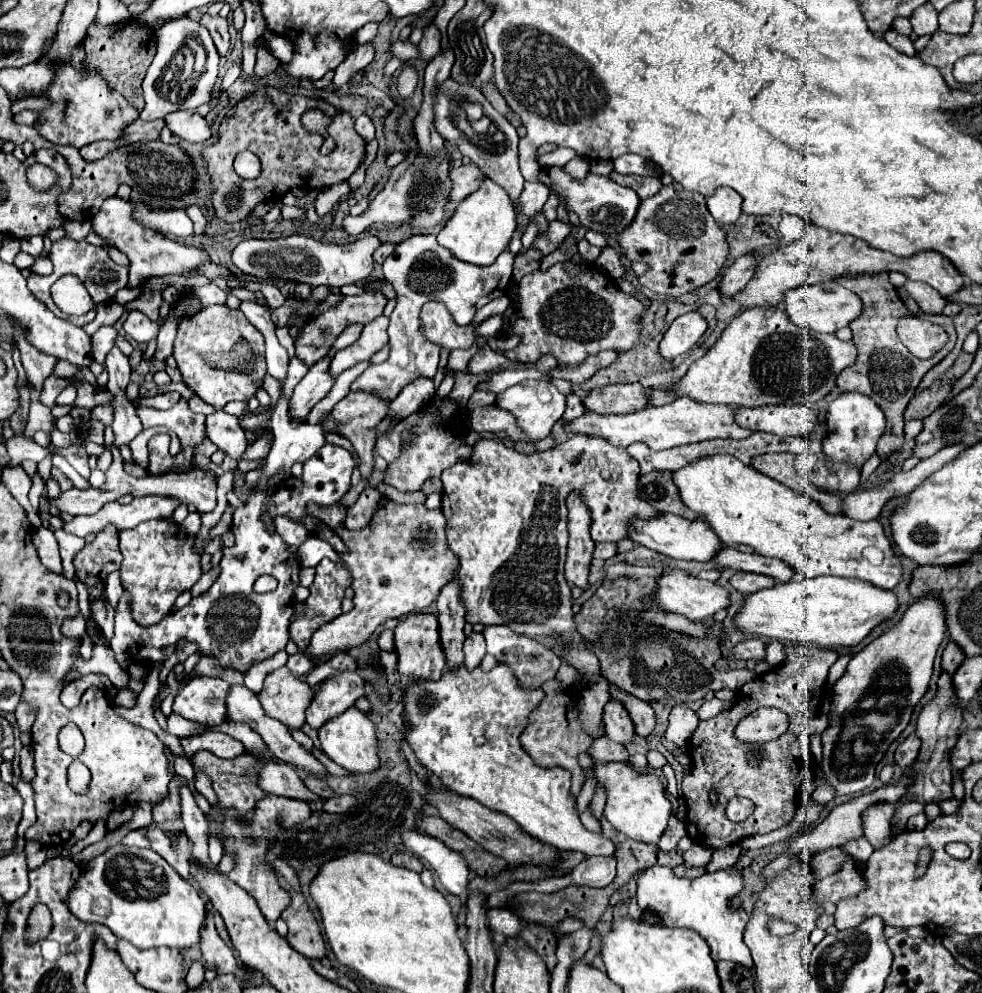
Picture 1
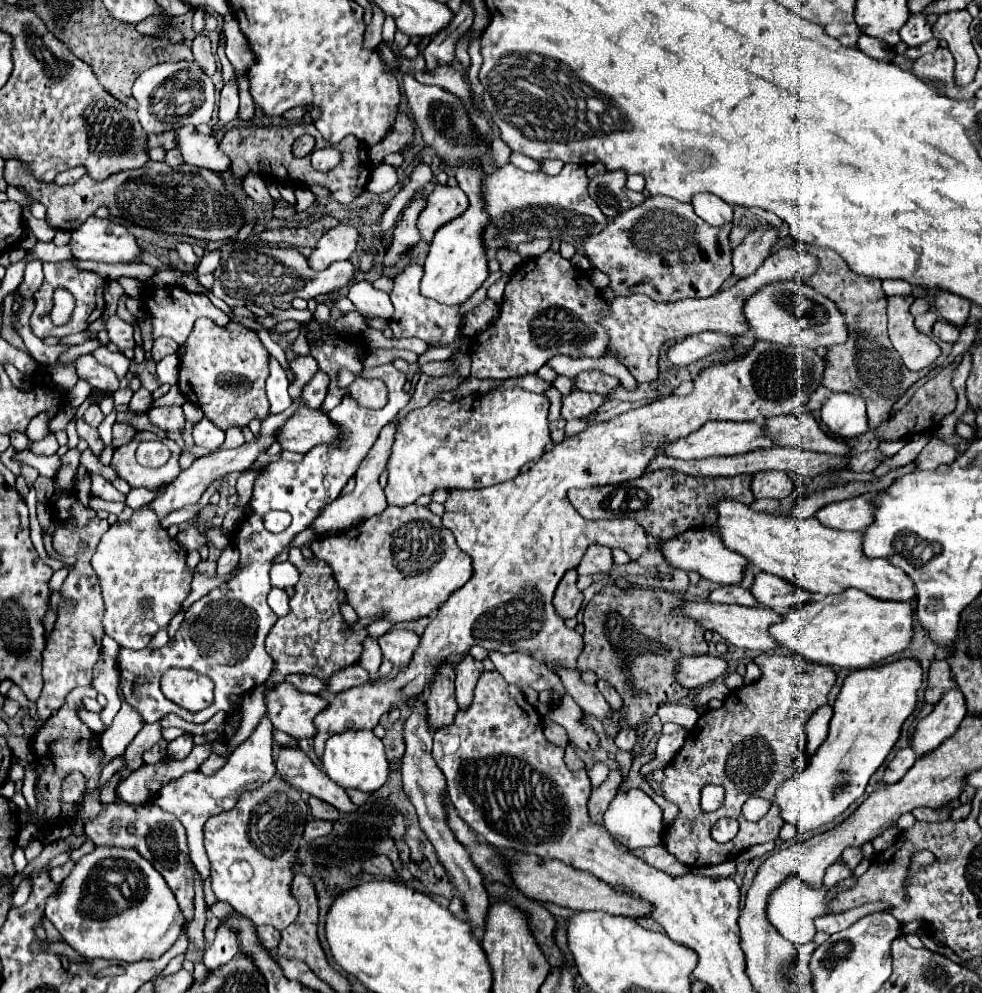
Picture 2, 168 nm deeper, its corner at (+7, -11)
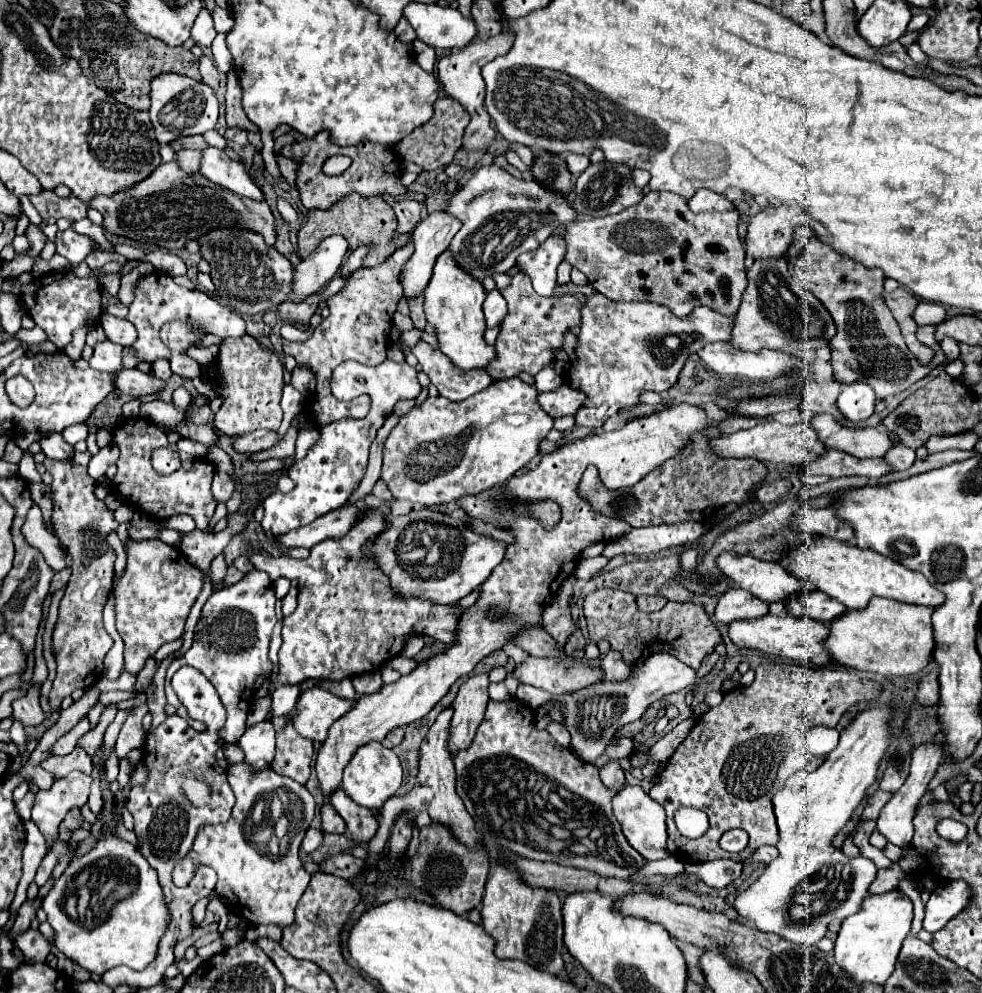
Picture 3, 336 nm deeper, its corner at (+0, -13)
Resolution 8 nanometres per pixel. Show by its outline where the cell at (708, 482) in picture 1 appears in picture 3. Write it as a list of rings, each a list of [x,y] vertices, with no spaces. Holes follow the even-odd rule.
[[[827,537],[807,539],[799,549],[791,549],[781,563],[791,575],[815,585],[815,589],[841,601],[847,609],[863,609],[875,595],[927,607],[937,607],[945,599],[943,593],[939,593],[921,573],[915,573],[871,549],[859,549],[857,545],[851,547],[845,541],[831,541]]]

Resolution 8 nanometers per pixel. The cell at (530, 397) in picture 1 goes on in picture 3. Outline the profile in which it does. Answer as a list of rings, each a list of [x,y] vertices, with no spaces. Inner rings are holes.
[[[517,377],[493,381],[481,393],[453,403],[445,397],[429,397],[425,403],[413,407],[401,417],[397,427],[385,441],[383,449],[383,471],[381,479],[389,485],[395,499],[411,501],[413,505],[439,505],[451,503],[463,495],[479,495],[495,485],[503,485],[521,467],[525,467],[537,453],[541,441],[553,427],[553,417],[549,417],[537,401],[539,391],[535,385],[527,385]]]

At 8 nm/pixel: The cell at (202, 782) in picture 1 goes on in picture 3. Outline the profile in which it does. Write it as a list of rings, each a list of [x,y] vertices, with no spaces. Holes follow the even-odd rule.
[[[237,763],[237,765],[229,767],[227,775],[229,775],[231,789],[237,797],[233,813],[231,813],[229,821],[219,823],[219,825],[205,825],[199,831],[191,853],[181,863],[175,865],[173,883],[179,887],[185,887],[193,877],[195,865],[209,865],[217,871],[217,877],[219,877],[217,885],[215,885],[215,893],[219,897],[227,899],[231,913],[237,913],[249,925],[273,923],[273,925],[285,929],[295,923],[297,903],[303,897],[303,893],[309,885],[309,877],[311,877],[299,859],[299,849],[301,849],[303,837],[315,817],[315,799],[307,791],[305,785],[299,785],[297,781],[283,777],[283,775],[275,773],[273,769],[255,773],[247,765]]]

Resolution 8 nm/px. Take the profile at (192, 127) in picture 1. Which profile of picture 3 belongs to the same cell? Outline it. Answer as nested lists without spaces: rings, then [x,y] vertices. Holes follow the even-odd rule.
[[[207,147],[201,153],[201,169],[199,169],[211,183],[223,185],[243,197],[251,199],[263,199],[259,187],[253,183],[245,167],[233,159],[227,157],[225,151],[217,147]]]

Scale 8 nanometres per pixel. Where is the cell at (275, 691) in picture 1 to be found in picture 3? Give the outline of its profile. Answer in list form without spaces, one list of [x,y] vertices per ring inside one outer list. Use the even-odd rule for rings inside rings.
[[[311,687],[303,691],[297,699],[293,727],[301,737],[307,737],[311,741],[325,741],[329,727],[343,713],[347,713],[351,705],[351,699],[341,699],[321,687]]]

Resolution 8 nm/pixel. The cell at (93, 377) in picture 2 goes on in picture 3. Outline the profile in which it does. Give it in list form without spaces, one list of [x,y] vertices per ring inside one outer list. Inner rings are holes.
[[[121,369],[115,373],[115,389],[133,397],[143,397],[149,393],[159,393],[165,387],[163,381],[149,377],[137,369]]]

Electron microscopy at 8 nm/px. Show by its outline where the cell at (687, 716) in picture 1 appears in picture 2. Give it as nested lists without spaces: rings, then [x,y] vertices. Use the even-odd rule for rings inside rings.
[[[666,703],[658,709],[658,717],[662,719],[662,723],[672,721],[676,725],[680,725],[682,729],[692,729],[694,723],[698,721],[700,713],[696,713],[694,707],[690,705],[682,705],[682,703]]]

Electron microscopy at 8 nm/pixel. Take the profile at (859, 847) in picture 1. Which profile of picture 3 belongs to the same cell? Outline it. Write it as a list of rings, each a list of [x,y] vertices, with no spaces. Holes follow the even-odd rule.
[[[935,735],[937,739],[929,741],[929,743],[921,743],[917,747],[911,749],[911,773],[905,781],[905,785],[893,795],[893,799],[881,809],[881,815],[877,819],[877,831],[883,833],[889,843],[895,843],[899,847],[907,847],[911,843],[911,837],[913,837],[913,817],[915,817],[915,807],[917,807],[917,801],[925,795],[927,791],[927,785],[931,781],[931,777],[935,775],[937,767],[941,765],[943,761],[943,753],[945,753],[945,745],[943,741],[939,739],[941,735]]]

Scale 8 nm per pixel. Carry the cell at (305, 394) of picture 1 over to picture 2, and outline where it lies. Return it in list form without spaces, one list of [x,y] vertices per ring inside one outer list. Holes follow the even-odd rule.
[[[294,399],[292,407],[288,407],[288,411],[278,413],[278,415],[270,415],[268,419],[264,419],[264,421],[262,421],[262,429],[260,429],[260,437],[254,439],[252,443],[246,443],[246,445],[236,447],[236,449],[230,449],[230,451],[214,451],[214,453],[210,453],[210,455],[194,461],[194,465],[188,467],[186,471],[182,471],[180,477],[176,479],[176,483],[172,483],[172,487],[166,489],[166,493],[162,493],[160,497],[156,497],[156,499],[152,501],[152,509],[154,509],[154,511],[158,513],[158,517],[162,519],[164,515],[168,515],[168,513],[172,513],[172,511],[176,511],[176,509],[182,509],[182,507],[186,507],[186,505],[196,503],[196,501],[202,497],[202,493],[210,487],[210,483],[214,483],[216,479],[220,479],[220,477],[224,477],[224,475],[228,475],[228,473],[248,471],[248,469],[252,467],[254,459],[274,443],[276,427],[280,427],[280,423],[284,423],[284,419],[288,419],[288,417],[292,415],[292,411],[296,411],[296,407],[300,407],[300,405],[304,405],[302,399]]]

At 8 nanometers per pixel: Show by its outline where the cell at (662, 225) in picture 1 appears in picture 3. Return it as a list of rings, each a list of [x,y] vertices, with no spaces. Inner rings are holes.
[[[647,193],[643,197],[643,201],[639,205],[633,205],[617,215],[609,215],[609,217],[601,217],[601,219],[593,219],[593,217],[579,217],[577,221],[573,221],[571,225],[567,225],[567,231],[565,231],[565,241],[567,241],[567,255],[565,259],[577,267],[579,271],[583,271],[587,275],[587,279],[593,283],[593,287],[603,293],[605,297],[609,297],[611,301],[653,301],[653,303],[659,303],[659,305],[665,305],[669,307],[677,317],[683,317],[683,315],[689,315],[691,309],[695,305],[707,305],[707,307],[713,307],[715,311],[723,313],[723,315],[735,315],[737,309],[739,309],[739,303],[741,303],[741,295],[747,287],[747,277],[745,277],[745,249],[743,249],[743,243],[737,235],[737,221],[739,221],[739,215],[737,211],[725,211],[725,213],[691,213],[689,207],[687,207],[687,201],[679,195],[673,195],[673,193]]]

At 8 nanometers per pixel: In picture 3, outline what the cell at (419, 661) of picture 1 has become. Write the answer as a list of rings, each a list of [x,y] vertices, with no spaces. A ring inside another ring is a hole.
[[[409,635],[407,641],[405,641],[405,645],[403,645],[401,655],[403,657],[415,657],[423,649],[423,645],[425,645],[425,639],[421,635]]]

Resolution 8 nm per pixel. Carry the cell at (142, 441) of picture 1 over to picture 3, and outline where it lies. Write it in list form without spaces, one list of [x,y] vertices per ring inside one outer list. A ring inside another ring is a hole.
[[[127,419],[113,429],[113,443],[119,445],[121,457],[117,461],[117,475],[113,479],[113,487],[117,493],[125,497],[131,505],[145,511],[145,515],[153,519],[167,519],[179,513],[187,513],[195,519],[199,529],[207,529],[209,519],[215,513],[215,499],[211,495],[211,479],[215,475],[213,463],[205,463],[201,459],[191,459],[189,455],[181,455],[181,469],[173,475],[159,475],[153,471],[149,456],[141,462],[141,435],[147,435],[149,419]],[[207,495],[207,501],[203,501]]]

